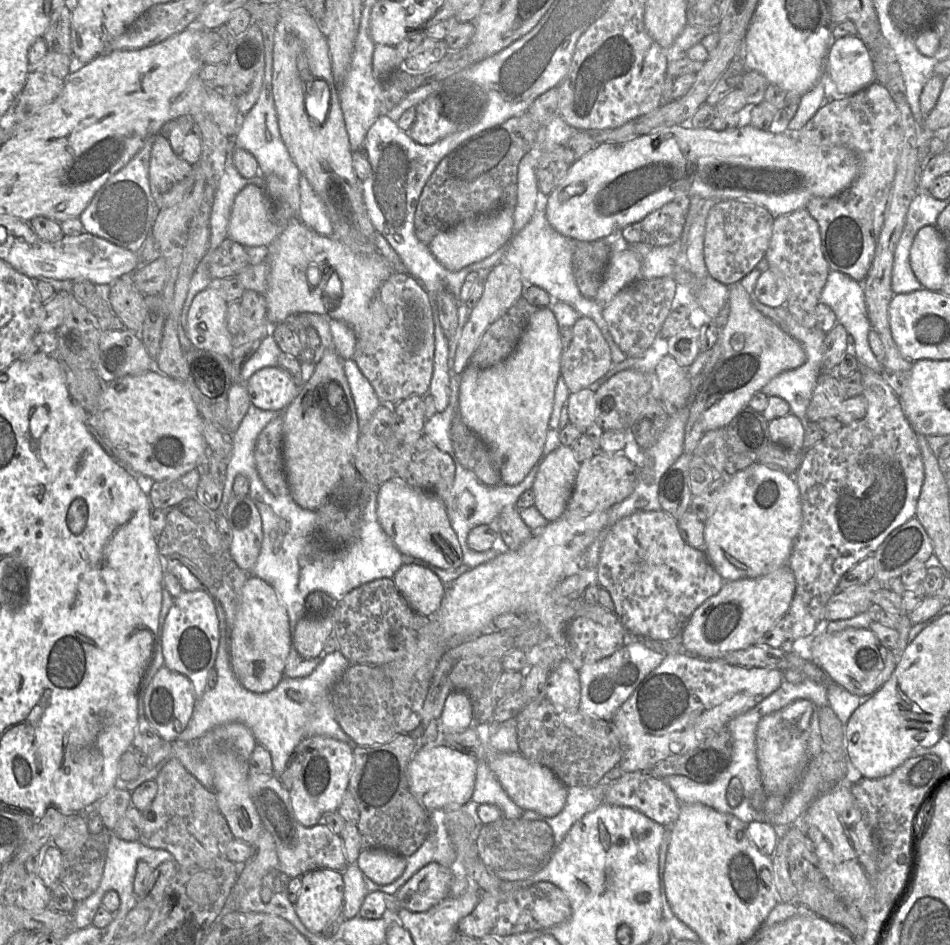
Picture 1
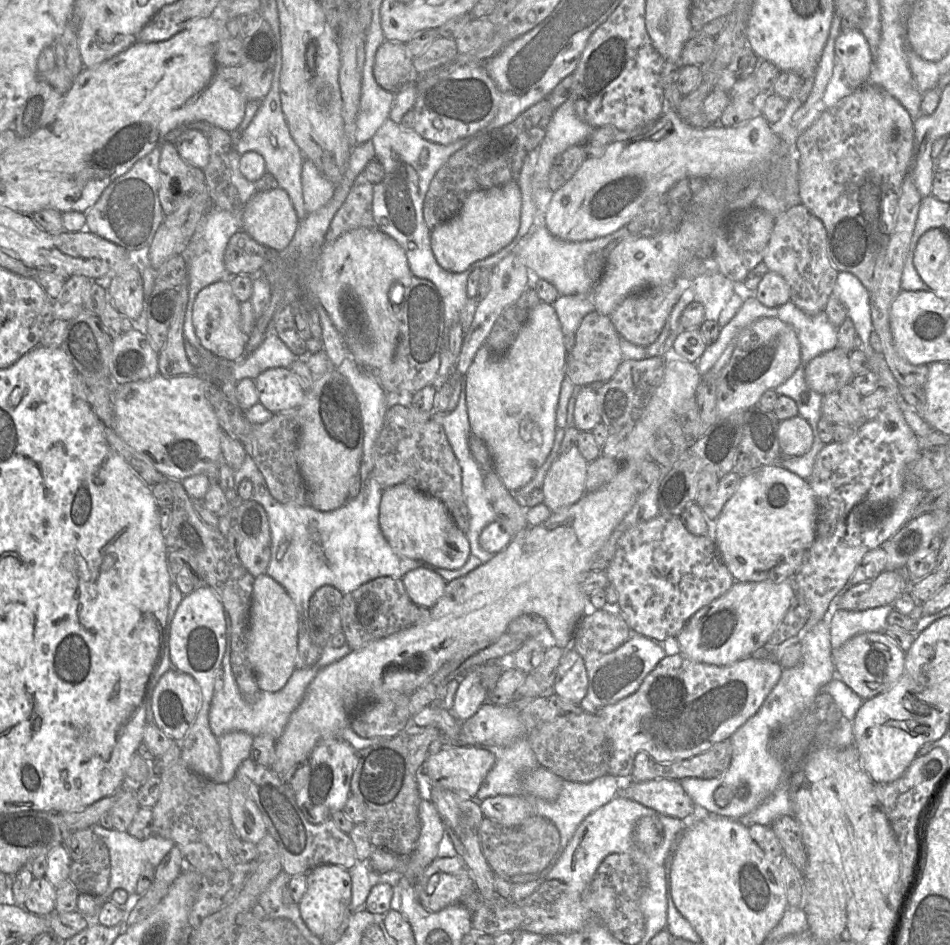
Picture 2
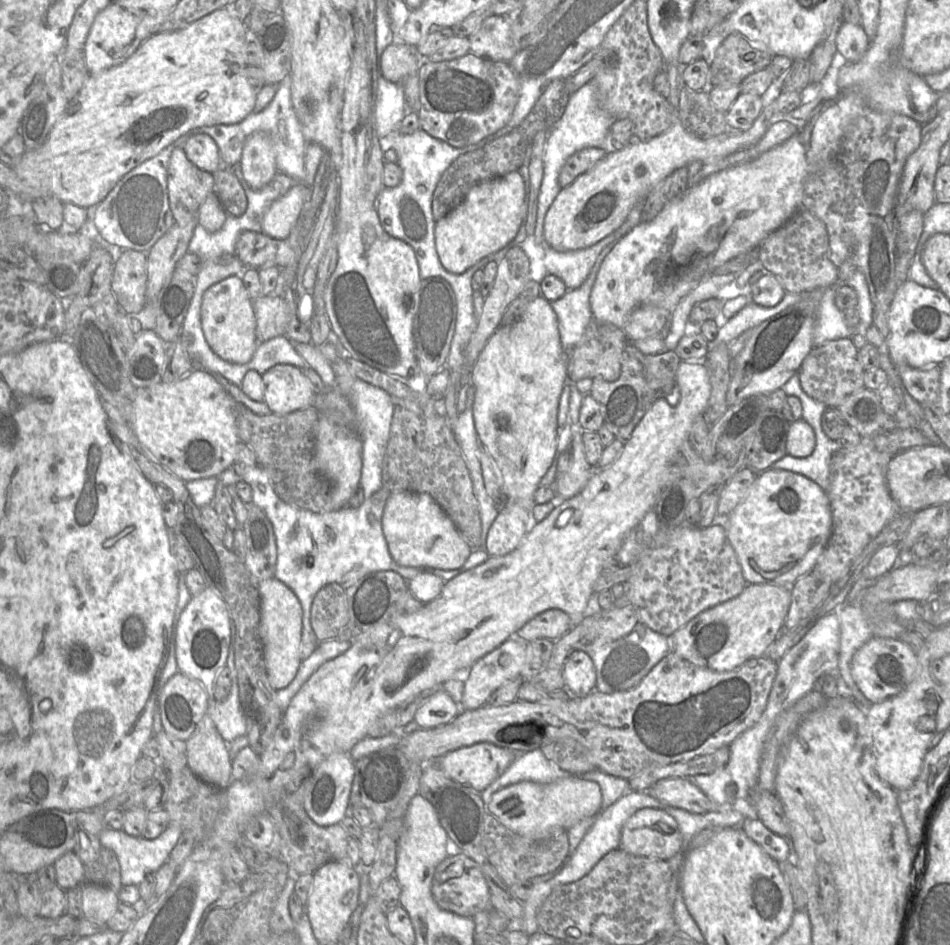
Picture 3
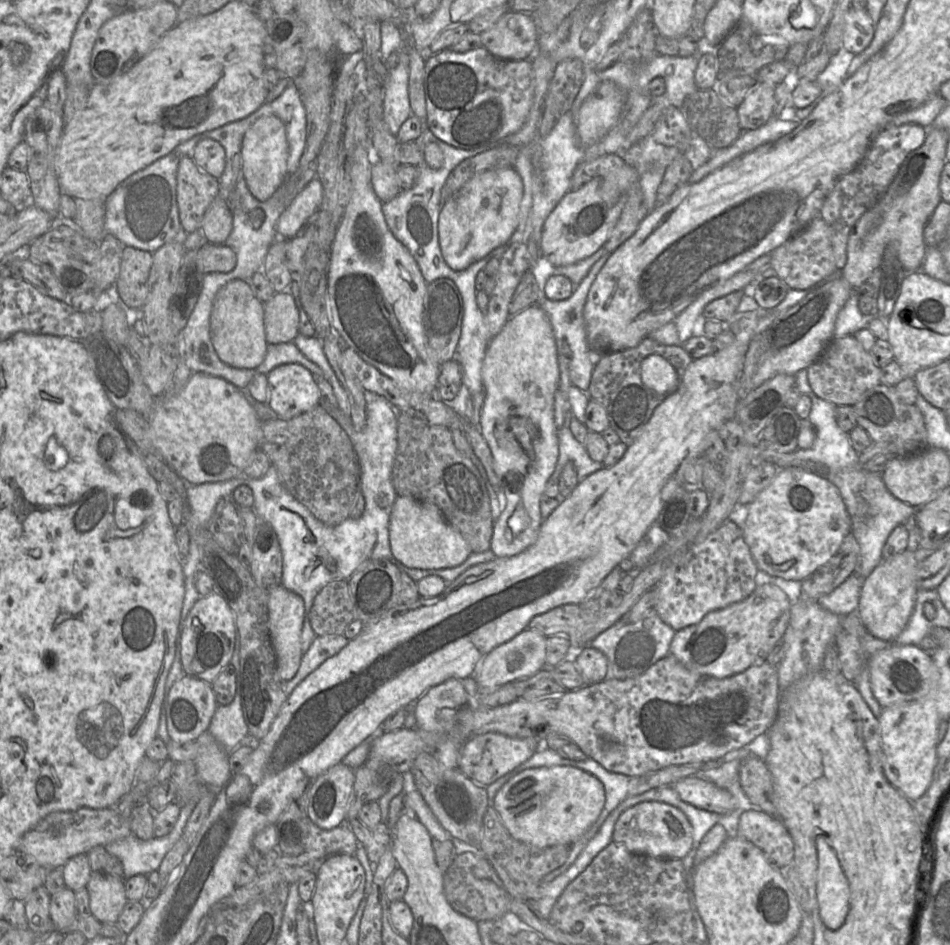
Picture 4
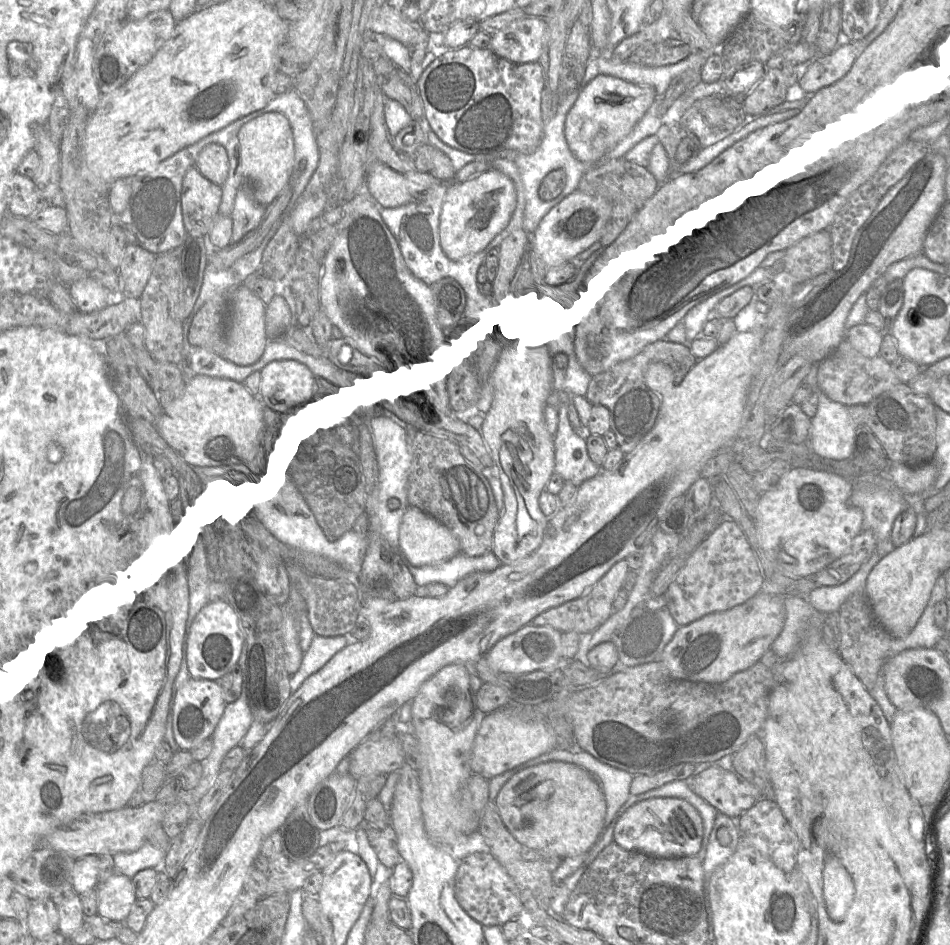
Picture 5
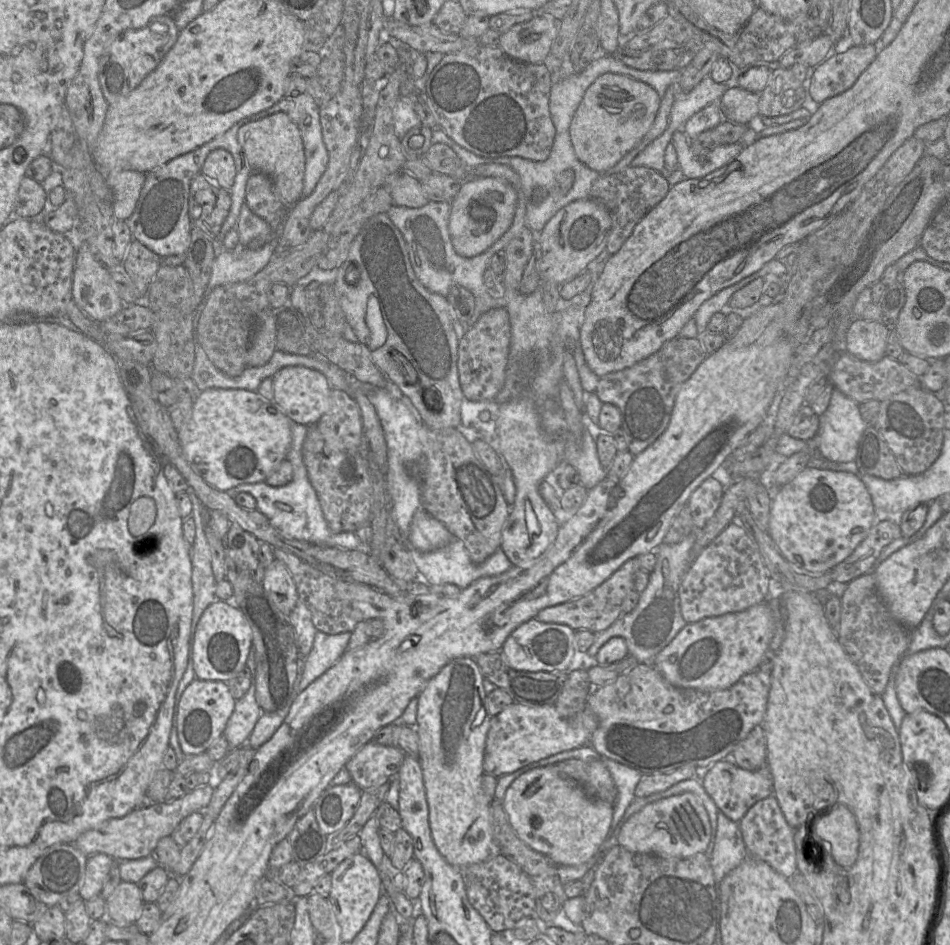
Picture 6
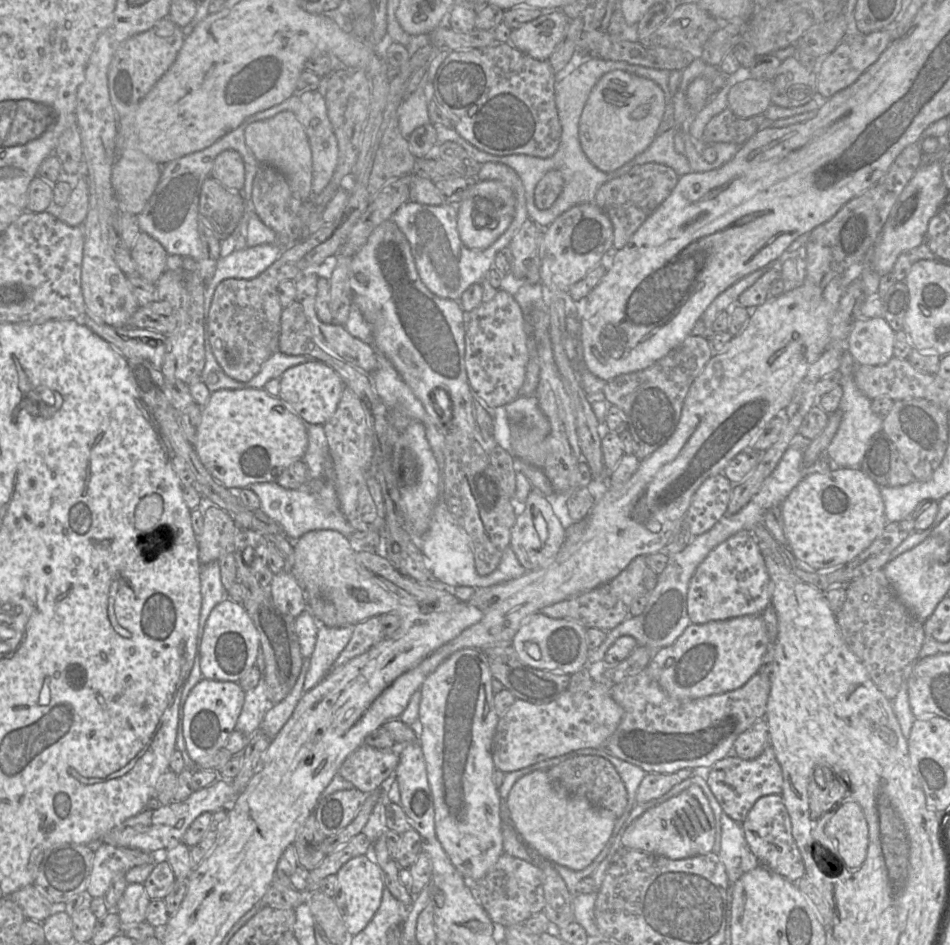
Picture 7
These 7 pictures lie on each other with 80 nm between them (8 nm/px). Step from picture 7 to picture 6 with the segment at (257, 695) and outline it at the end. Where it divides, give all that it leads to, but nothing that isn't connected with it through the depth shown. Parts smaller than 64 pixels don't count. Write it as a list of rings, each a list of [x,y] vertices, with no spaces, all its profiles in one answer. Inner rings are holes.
[[[252,683],[247,693],[236,701],[222,735],[231,749],[246,744],[261,714],[262,710],[256,701],[255,686]]]

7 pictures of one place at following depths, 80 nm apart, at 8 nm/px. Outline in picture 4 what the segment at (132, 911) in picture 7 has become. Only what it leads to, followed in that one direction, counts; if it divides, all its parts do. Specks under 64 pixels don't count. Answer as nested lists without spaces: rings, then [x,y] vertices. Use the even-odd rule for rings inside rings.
[[[93,872],[86,885],[90,910],[100,922],[116,923],[125,904],[125,879],[104,872]]]

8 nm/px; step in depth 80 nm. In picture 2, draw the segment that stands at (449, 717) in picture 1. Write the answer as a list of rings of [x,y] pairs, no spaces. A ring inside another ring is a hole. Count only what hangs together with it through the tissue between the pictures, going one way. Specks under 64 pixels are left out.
[[[474,671],[468,672],[460,680],[451,712],[459,722],[463,722],[472,717],[487,699],[488,693],[479,675]]]

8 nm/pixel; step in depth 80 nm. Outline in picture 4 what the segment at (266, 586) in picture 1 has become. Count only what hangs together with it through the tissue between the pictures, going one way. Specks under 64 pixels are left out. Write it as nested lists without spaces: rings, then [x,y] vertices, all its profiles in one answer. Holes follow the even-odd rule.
[[[282,584],[268,589],[268,623],[273,648],[276,653],[277,671],[282,681],[291,680],[297,673],[303,657],[301,633],[305,609],[300,596],[287,590]]]

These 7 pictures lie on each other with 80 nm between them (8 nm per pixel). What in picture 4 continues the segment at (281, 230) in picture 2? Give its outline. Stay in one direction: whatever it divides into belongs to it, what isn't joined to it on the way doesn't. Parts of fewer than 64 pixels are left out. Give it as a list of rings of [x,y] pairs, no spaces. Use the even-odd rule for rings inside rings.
[[[318,178],[311,180],[290,202],[276,224],[277,237],[296,236],[318,211],[323,201],[323,187]]]

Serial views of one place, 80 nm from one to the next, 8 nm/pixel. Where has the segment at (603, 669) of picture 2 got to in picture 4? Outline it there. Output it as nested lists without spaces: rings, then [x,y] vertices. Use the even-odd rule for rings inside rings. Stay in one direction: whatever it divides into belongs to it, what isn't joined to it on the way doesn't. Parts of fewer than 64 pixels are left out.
[[[650,609],[641,619],[633,623],[621,618],[597,635],[588,646],[600,650],[606,656],[607,673],[605,679],[626,679],[638,676],[667,656],[675,632],[660,619],[654,609]]]

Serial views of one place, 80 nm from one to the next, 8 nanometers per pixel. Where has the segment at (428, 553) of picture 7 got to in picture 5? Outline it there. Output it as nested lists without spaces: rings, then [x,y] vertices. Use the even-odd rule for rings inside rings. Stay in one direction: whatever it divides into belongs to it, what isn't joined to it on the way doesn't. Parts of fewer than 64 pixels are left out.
[[[492,551],[478,557],[460,552],[443,563],[422,567],[413,566],[405,559],[404,562],[419,588],[431,583],[442,583],[451,588],[470,573],[493,571],[502,564]]]

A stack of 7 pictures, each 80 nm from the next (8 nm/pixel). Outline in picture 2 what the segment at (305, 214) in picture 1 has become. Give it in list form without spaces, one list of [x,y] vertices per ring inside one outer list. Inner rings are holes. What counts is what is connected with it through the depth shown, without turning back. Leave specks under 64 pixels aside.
[[[305,159],[303,162],[301,181],[307,214],[313,213],[327,204],[337,186],[337,184],[323,177],[309,159]]]

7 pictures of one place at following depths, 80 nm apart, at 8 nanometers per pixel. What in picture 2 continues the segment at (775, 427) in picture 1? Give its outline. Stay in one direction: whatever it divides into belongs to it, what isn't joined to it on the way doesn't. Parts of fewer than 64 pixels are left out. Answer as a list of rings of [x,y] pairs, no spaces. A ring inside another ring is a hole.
[[[800,416],[780,421],[777,436],[781,453],[786,457],[802,456],[813,445],[813,431]]]

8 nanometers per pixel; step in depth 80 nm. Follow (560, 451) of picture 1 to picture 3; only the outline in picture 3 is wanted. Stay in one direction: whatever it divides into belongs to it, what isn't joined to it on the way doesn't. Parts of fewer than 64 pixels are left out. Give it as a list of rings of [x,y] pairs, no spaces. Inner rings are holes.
[[[579,425],[571,426],[571,465],[563,473],[556,473],[554,483],[550,487],[558,500],[569,499],[578,494],[593,475],[593,468],[586,460],[582,440],[583,429]]]

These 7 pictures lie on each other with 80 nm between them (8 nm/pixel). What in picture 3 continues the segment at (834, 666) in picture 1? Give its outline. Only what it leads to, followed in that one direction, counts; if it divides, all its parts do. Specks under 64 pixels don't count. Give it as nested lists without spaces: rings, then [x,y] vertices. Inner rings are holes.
[[[873,637],[857,650],[851,661],[851,675],[860,691],[872,703],[901,693],[915,679],[917,669],[916,652],[899,639]]]

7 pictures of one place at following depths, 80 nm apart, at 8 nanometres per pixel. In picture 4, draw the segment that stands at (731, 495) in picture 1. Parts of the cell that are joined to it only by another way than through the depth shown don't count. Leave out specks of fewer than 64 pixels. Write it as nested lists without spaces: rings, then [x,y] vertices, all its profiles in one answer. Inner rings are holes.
[[[784,468],[774,477],[771,484],[758,494],[750,505],[745,506],[748,506],[748,514],[742,528],[743,537],[750,549],[751,555],[757,565],[758,570],[763,571],[772,577],[782,578],[784,580],[801,581],[808,577],[817,568],[829,561],[839,552],[844,539],[852,532],[852,519],[838,488],[825,477],[818,474],[805,472],[803,469]]]

